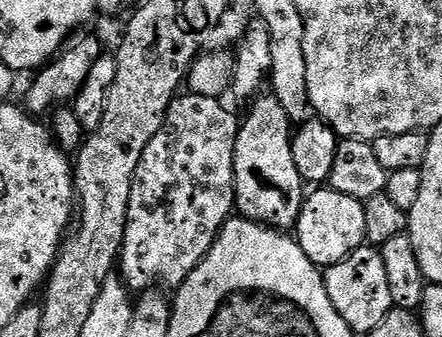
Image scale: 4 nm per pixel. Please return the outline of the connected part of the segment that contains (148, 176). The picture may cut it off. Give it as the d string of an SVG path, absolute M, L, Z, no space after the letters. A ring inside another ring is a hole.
M183 93L171 101L161 131L150 140L149 147L137 163L133 187L129 191L129 211L123 243L119 247L117 273L132 294L151 291L160 281L178 287L205 259L223 224L231 220L235 208L235 147L239 134L236 117L216 97Z

